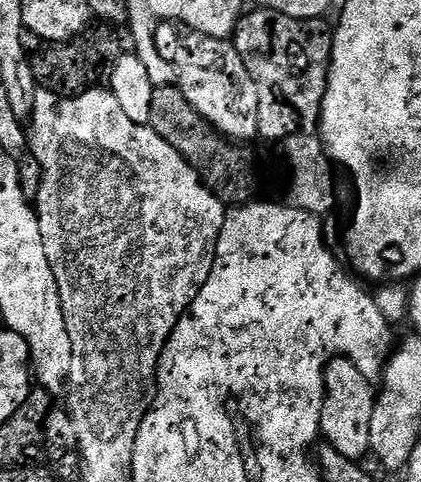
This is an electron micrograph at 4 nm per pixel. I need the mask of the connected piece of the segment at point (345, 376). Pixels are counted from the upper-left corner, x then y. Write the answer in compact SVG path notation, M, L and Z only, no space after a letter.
M333 358L324 373L324 419L320 425L327 445L353 460L369 457L372 450L371 422L374 420L377 395L373 382L351 358Z

